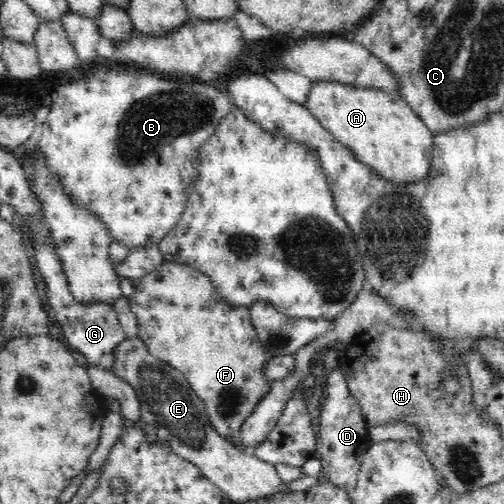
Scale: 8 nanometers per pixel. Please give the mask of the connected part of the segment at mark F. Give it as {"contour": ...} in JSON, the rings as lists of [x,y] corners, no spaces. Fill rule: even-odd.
{"contour":[[[164,261],[159,267],[156,267],[148,276],[138,280],[135,283],[136,292],[127,298],[131,311],[134,312],[137,318],[137,323],[139,324],[139,331],[137,336],[140,337],[145,343],[148,351],[152,356],[164,363],[168,363],[172,368],[179,370],[190,383],[192,390],[202,399],[205,405],[205,411],[209,416],[210,424],[216,429],[216,432],[220,433],[220,436],[227,437],[229,439],[236,439],[236,433],[241,429],[242,423],[252,414],[256,404],[268,394],[268,388],[270,388],[270,381],[264,373],[264,368],[266,368],[266,363],[272,360],[272,354],[263,348],[260,344],[260,339],[256,334],[256,329],[252,324],[252,317],[250,316],[249,307],[242,305],[233,305],[224,302],[218,295],[216,295],[216,290],[213,288],[209,277],[204,275],[198,269],[188,266],[187,264],[172,263]]]}

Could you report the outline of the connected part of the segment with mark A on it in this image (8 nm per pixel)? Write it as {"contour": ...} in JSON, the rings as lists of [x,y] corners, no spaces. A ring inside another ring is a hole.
{"contour":[[[314,81],[305,105],[330,134],[348,147],[356,160],[396,184],[424,180],[432,166],[431,131],[404,98],[355,84]]]}

